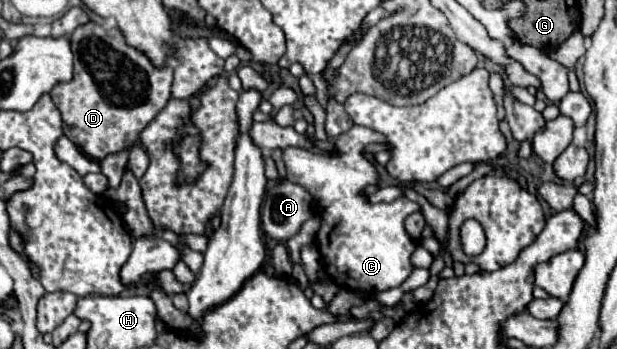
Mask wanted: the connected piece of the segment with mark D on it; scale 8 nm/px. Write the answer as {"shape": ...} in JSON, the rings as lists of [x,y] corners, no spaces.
{"shape":[[[92,22],[78,26],[70,34],[74,54],[74,76],[70,82],[50,90],[62,114],[64,134],[94,160],[132,146],[142,128],[168,104],[172,86],[172,66],[154,66],[146,54],[132,50],[118,28],[104,30]]]}

